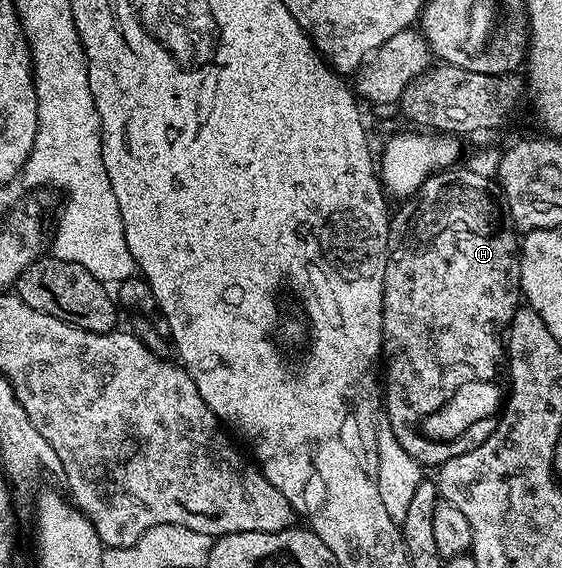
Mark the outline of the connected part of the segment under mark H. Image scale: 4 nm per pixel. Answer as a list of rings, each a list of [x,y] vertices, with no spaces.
[[[456,165],[440,169],[430,175],[419,186],[418,191],[402,204],[399,212],[390,216],[389,241],[387,242],[387,264],[383,282],[383,354],[382,366],[385,371],[385,419],[393,429],[397,441],[424,468],[438,469],[442,463],[469,449],[477,449],[495,431],[496,416],[505,403],[505,332],[510,328],[511,319],[521,306],[519,286],[519,253],[521,239],[507,210],[503,189],[494,178],[481,176],[467,165]]]

